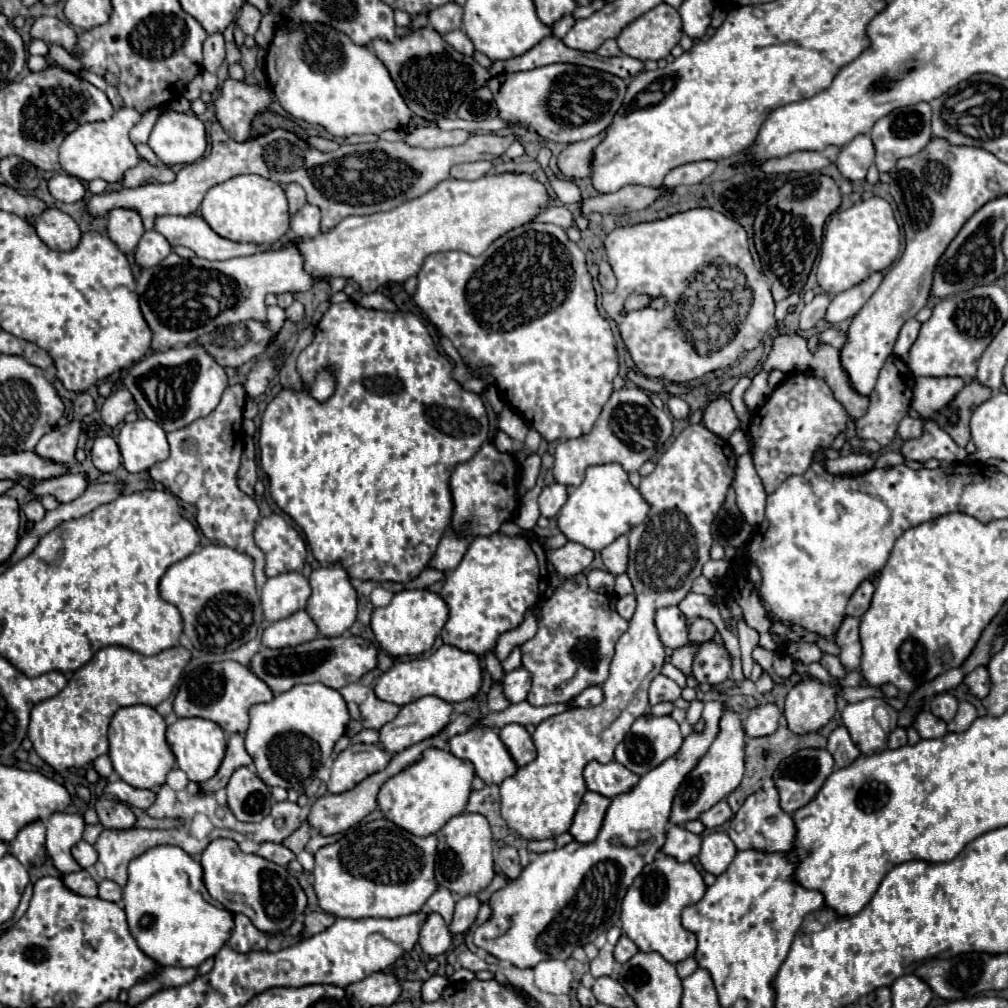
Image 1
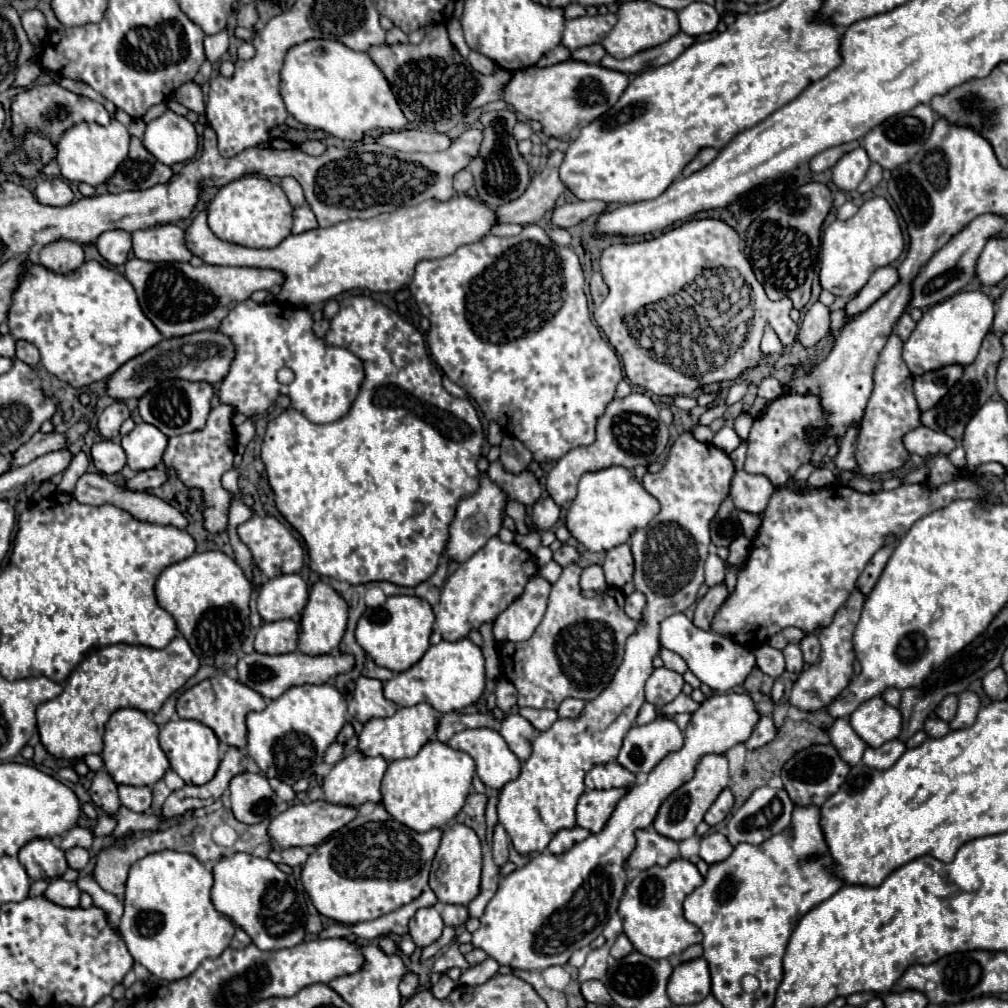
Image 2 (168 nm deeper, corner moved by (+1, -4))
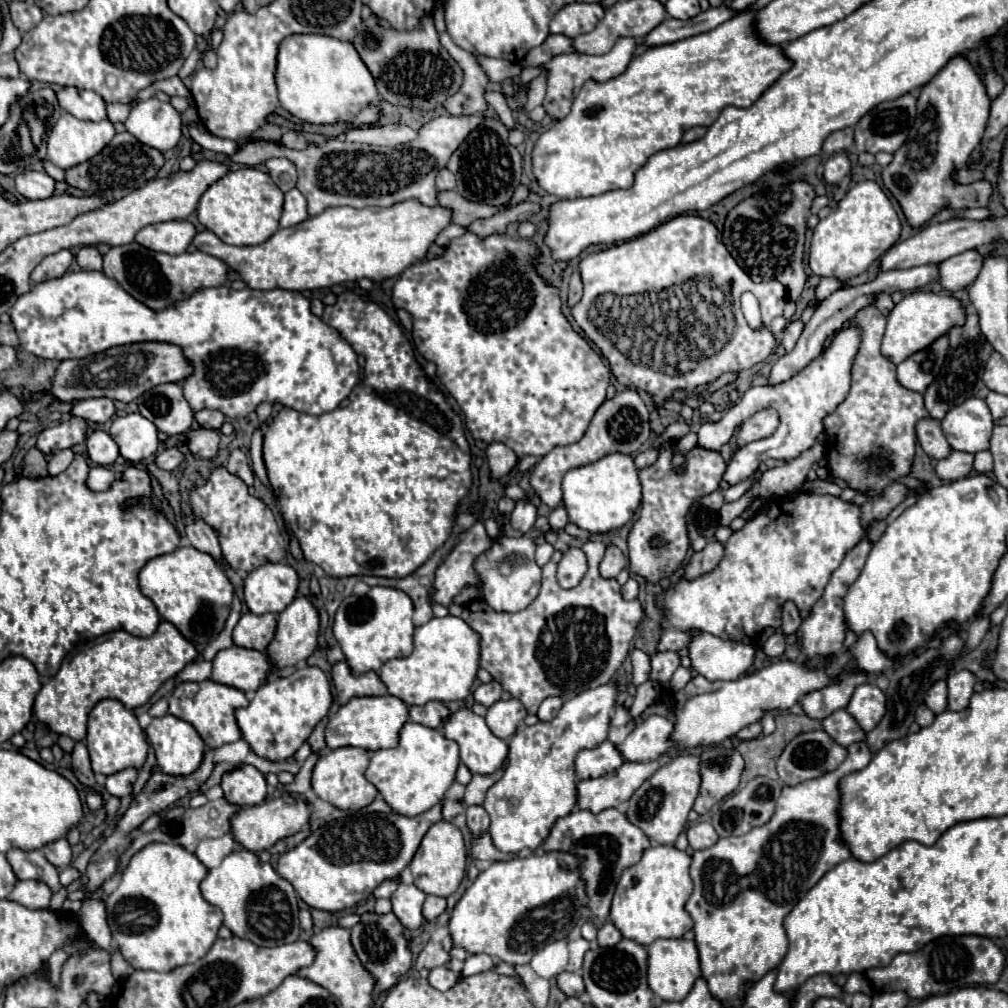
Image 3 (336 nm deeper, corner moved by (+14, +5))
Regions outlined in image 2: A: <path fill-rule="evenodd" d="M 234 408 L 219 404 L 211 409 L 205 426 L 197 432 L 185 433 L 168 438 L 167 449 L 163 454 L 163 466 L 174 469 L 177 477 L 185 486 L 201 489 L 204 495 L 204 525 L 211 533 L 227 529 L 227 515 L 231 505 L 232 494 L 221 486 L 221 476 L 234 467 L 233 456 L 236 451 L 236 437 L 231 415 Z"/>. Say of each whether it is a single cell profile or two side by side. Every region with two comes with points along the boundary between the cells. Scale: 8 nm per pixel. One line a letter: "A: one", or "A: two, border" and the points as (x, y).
A: one

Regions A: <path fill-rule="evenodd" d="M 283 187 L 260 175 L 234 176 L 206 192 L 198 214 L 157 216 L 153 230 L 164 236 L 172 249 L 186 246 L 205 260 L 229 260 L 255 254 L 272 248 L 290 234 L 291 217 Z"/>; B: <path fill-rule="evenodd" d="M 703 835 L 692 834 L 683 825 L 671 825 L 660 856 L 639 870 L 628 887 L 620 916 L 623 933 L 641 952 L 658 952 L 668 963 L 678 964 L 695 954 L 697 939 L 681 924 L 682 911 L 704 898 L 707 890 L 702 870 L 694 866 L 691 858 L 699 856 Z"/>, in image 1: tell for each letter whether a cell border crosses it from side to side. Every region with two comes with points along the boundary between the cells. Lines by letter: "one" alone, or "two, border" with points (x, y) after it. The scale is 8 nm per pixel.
A: two, border (198, 214), (219, 235), (226, 239), (256, 243), (264, 247)
B: two, border (661, 854), (672, 855), (680, 861), (689, 861)

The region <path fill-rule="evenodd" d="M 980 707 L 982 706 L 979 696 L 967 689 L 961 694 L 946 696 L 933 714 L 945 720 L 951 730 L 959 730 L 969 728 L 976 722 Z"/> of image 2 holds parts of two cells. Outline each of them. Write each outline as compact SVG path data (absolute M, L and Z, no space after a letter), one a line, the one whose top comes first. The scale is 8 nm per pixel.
M967 689L965 692L958 694L958 710L953 720L948 722L951 730L969 728L973 725L976 722L980 707L982 707L980 698L975 692Z
M958 695L946 696L942 703L939 703L938 707L934 710L936 717L942 718L945 722L953 720L955 713L958 710Z

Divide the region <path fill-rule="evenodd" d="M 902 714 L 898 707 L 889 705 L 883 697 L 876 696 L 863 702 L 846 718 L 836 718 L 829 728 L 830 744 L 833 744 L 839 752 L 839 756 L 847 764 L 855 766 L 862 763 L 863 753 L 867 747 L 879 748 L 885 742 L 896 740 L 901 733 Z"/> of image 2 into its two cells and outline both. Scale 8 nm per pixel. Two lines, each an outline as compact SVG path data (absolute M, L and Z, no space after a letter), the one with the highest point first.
M879 696L863 702L848 720L858 736L873 748L898 739L902 728L902 714L898 707L889 705Z
M848 717L836 718L828 733L830 744L835 746L843 761L847 761L851 766L862 763L863 753L868 745L858 736L858 732L855 732Z

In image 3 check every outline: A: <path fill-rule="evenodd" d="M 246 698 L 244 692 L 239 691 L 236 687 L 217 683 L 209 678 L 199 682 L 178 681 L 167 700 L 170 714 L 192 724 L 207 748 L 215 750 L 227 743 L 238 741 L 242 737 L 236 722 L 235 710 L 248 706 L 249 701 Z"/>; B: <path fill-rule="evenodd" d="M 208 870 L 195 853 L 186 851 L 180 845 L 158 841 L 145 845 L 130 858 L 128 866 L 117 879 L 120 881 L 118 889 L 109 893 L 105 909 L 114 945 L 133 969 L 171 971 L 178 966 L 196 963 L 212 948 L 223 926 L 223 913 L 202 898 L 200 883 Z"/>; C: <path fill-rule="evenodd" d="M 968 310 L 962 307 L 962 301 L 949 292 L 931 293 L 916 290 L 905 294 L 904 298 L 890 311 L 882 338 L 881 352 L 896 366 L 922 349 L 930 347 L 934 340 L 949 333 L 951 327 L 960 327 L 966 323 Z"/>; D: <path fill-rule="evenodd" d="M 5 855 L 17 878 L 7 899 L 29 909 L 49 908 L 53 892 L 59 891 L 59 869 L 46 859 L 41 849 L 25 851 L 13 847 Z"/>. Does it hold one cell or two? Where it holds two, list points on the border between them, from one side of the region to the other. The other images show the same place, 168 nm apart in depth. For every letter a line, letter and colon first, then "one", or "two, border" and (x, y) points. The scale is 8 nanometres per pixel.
A: one
B: one
C: one
D: two, border (17, 880), (35, 879), (42, 881), (52, 892)

